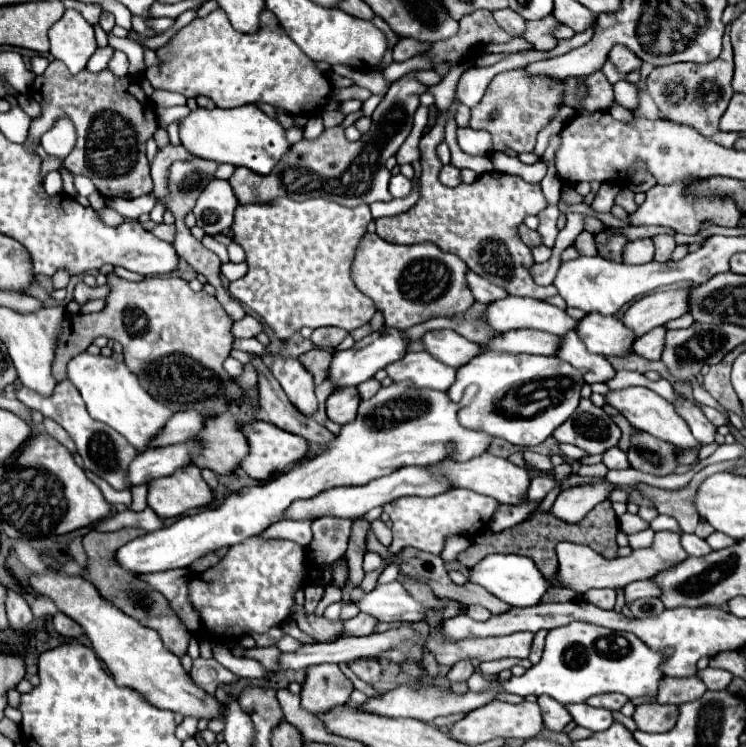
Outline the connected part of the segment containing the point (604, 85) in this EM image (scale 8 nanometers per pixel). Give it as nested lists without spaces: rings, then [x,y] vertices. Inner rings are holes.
[[[596,71],[594,75],[582,77],[582,79],[588,83],[588,97],[584,97],[580,101],[584,105],[584,109],[588,113],[606,111],[612,105],[614,95],[612,95],[612,85],[606,81],[606,77],[602,75],[602,71]]]

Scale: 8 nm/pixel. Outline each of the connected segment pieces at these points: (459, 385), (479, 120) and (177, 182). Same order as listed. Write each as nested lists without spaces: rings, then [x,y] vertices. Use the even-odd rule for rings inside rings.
[[[518,329],[494,337],[486,349],[482,347],[482,355],[474,357],[468,365],[458,369],[458,379],[448,391],[452,401],[462,401],[464,397],[470,399],[468,405],[462,407],[458,413],[460,423],[468,429],[486,431],[492,437],[502,437],[522,447],[532,447],[546,441],[552,431],[576,411],[580,389],[584,385],[582,373],[578,369],[570,367],[570,363],[558,357],[552,357],[558,353],[558,347],[558,335],[534,329]],[[500,351],[508,351],[514,355]],[[462,373],[466,373],[464,383]]]
[[[512,69],[498,73],[486,89],[482,101],[472,107],[470,127],[484,129],[492,135],[494,151],[504,153],[512,149],[514,153],[532,153],[536,145],[536,135],[556,117],[556,109],[562,107],[562,81],[554,77],[526,75],[524,69]]]
[[[194,157],[190,161],[176,161],[172,165],[170,183],[168,183],[170,197],[162,203],[174,213],[178,225],[184,225],[186,213],[192,211],[198,195],[214,179],[216,169],[218,163],[200,157]]]

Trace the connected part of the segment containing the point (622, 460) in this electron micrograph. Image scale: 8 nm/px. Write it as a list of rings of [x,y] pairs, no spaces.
[[[612,447],[612,449],[604,451],[602,463],[604,463],[608,469],[628,469],[628,467],[630,467],[626,453],[620,451],[618,447]]]

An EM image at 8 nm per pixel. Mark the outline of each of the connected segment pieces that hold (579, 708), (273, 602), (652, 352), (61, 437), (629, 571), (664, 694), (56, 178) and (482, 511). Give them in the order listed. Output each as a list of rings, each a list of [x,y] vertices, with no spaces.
[[[576,703],[576,705],[566,705],[574,721],[590,731],[606,731],[614,723],[614,715],[608,709],[596,709],[586,703]]]
[[[250,537],[228,549],[228,555],[212,569],[190,579],[190,601],[200,613],[202,625],[216,639],[238,639],[250,631],[266,633],[288,619],[294,591],[310,577],[306,549],[294,541]]]
[[[656,327],[654,331],[648,331],[646,335],[638,337],[634,341],[634,353],[640,357],[646,357],[650,361],[660,359],[664,351],[664,337],[666,337],[666,327]]]
[[[44,419],[44,429],[56,439],[56,441],[60,441],[64,447],[68,447],[68,451],[70,453],[76,453],[76,447],[74,447],[74,441],[70,439],[70,435],[58,425],[58,423],[54,423],[52,419]]]
[[[658,531],[654,535],[654,543],[650,547],[636,549],[628,557],[606,559],[586,545],[576,545],[576,543],[568,543],[568,541],[556,545],[556,555],[558,555],[558,563],[560,563],[560,567],[558,567],[560,583],[578,593],[586,593],[588,589],[594,589],[594,587],[618,589],[618,587],[626,587],[628,583],[638,581],[638,579],[652,579],[654,575],[658,575],[658,571],[666,571],[666,569],[674,567],[674,563],[682,563],[682,559],[688,557],[680,545],[680,533],[674,533],[674,531]]]
[[[696,675],[686,677],[686,679],[664,677],[660,681],[660,689],[658,689],[658,703],[682,705],[682,703],[688,703],[690,699],[696,699],[696,697],[700,699],[704,691],[706,691],[706,687]]]
[[[48,173],[44,181],[44,189],[48,195],[58,195],[62,191],[62,179],[60,173]]]
[[[450,489],[442,495],[436,497],[402,497],[402,499],[394,499],[392,503],[384,505],[384,511],[390,515],[392,519],[392,533],[394,533],[394,541],[388,547],[388,559],[384,559],[384,565],[378,570],[365,574],[359,587],[364,593],[372,591],[377,584],[377,580],[388,567],[390,559],[394,559],[394,555],[398,555],[404,547],[414,547],[420,551],[428,551],[434,555],[440,555],[444,541],[448,535],[478,535],[484,533],[488,529],[490,517],[496,511],[498,501],[486,495],[480,495],[476,491],[470,489]]]

